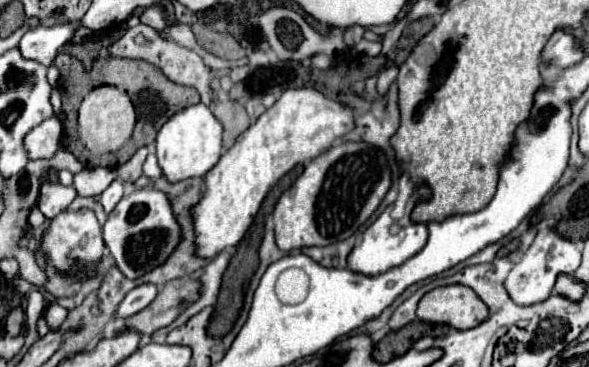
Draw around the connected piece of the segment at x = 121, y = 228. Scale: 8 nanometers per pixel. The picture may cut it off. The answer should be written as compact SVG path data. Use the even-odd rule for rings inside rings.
M153 185L127 193L107 217L103 225L103 241L113 255L119 271L129 279L137 279L163 265L181 243L181 227L167 193L155 189Z

